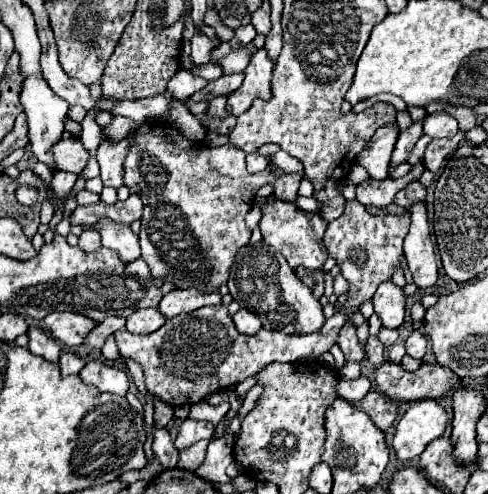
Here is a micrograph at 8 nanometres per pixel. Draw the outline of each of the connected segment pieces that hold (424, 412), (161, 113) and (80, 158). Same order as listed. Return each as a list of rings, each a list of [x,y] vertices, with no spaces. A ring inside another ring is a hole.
[[[435,400],[415,402],[399,420],[393,436],[393,448],[401,462],[417,458],[425,446],[445,432],[447,414]]]
[[[163,92],[161,96],[151,96],[145,100],[121,100],[121,102],[115,102],[117,108],[111,108],[111,114],[127,116],[127,118],[135,120],[137,124],[143,124],[149,120],[165,118],[171,100],[173,98],[169,96],[169,92]]]
[[[63,138],[53,146],[51,152],[53,152],[57,168],[65,172],[73,172],[73,174],[79,174],[89,160],[89,154],[83,148],[79,138]]]

